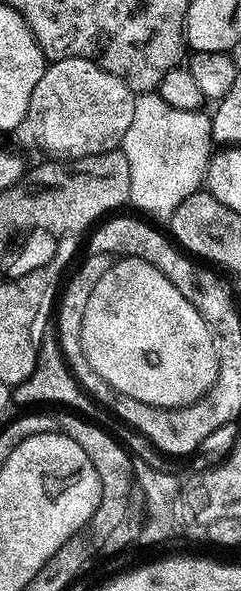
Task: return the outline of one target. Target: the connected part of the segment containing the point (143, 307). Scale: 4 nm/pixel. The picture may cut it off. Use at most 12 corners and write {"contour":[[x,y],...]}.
{"contour":[[118,258],[84,308],[82,351],[112,388],[187,406],[218,375],[200,312]]}

